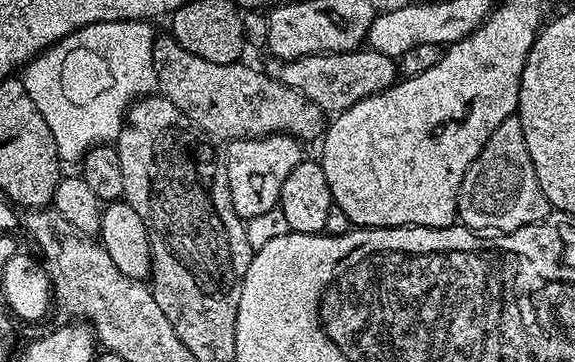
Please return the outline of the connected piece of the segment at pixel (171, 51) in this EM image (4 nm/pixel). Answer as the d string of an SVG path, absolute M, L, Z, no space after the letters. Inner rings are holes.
M158 36L154 40L157 89L161 97L172 100L172 104L176 104L176 108L180 108L180 112L184 112L188 120L195 122L203 134L214 140L222 138L223 143L235 142L241 138L267 138L269 134L289 134L291 138L297 138L303 143L323 137L328 125L324 111L312 104L312 100L288 88L288 84L270 77L265 69L253 70L250 66L242 66L241 61L232 64L212 64L209 60L200 60L200 56L192 56L192 52L180 48L180 44L172 36L165 37Z

